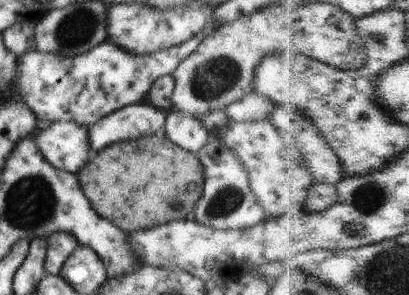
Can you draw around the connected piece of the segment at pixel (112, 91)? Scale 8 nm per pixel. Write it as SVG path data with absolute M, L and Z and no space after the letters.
M206 25L206 32L199 31L182 43L156 53L136 55L120 49L112 41L104 41L98 47L78 57L62 57L58 53L40 53L35 49L18 56L16 65L16 95L36 115L39 126L54 122L76 122L83 126L94 125L104 115L123 107L145 102L150 87L156 79L171 75L183 59L186 59L202 43L205 35L215 28Z

